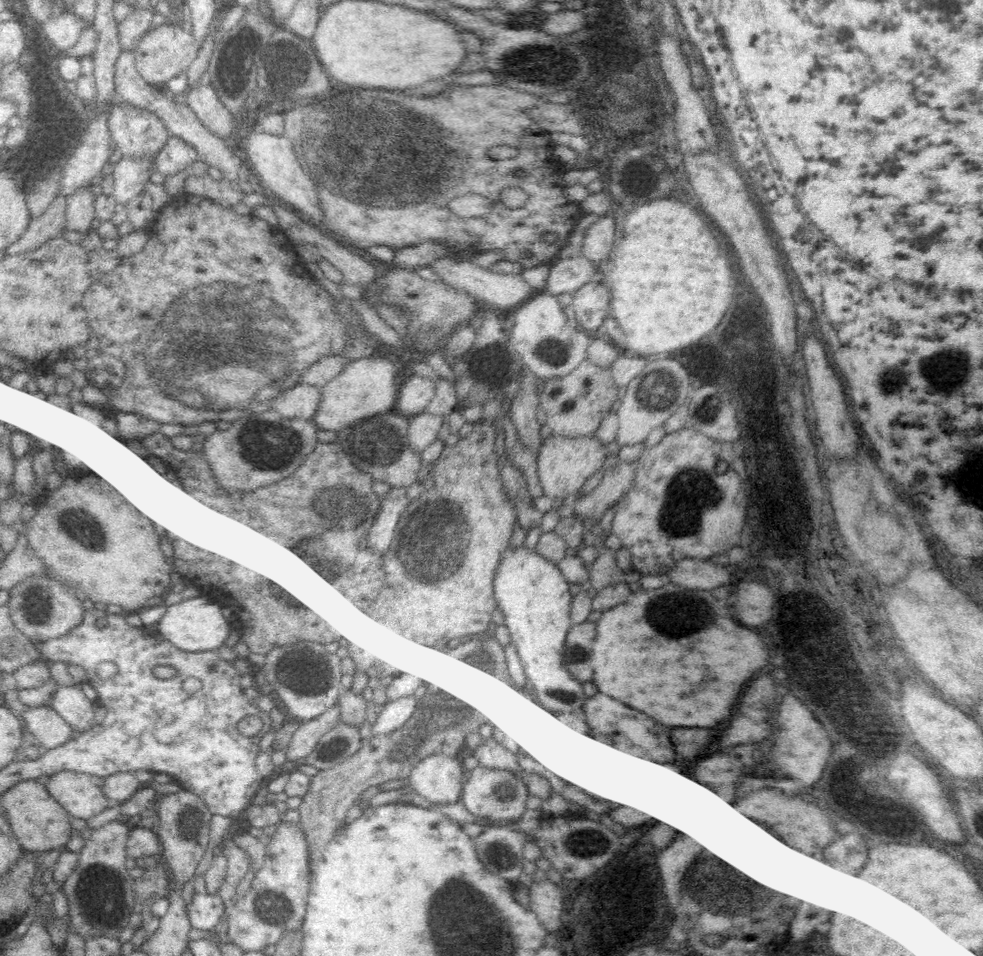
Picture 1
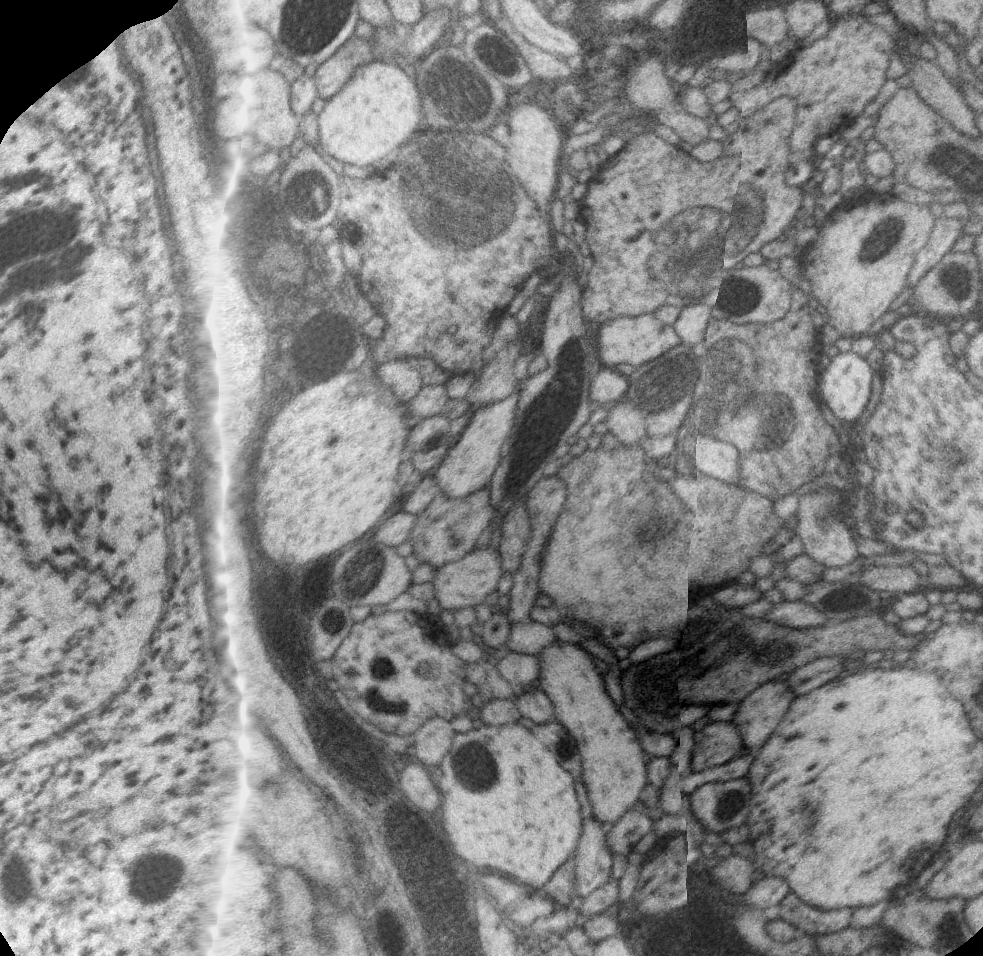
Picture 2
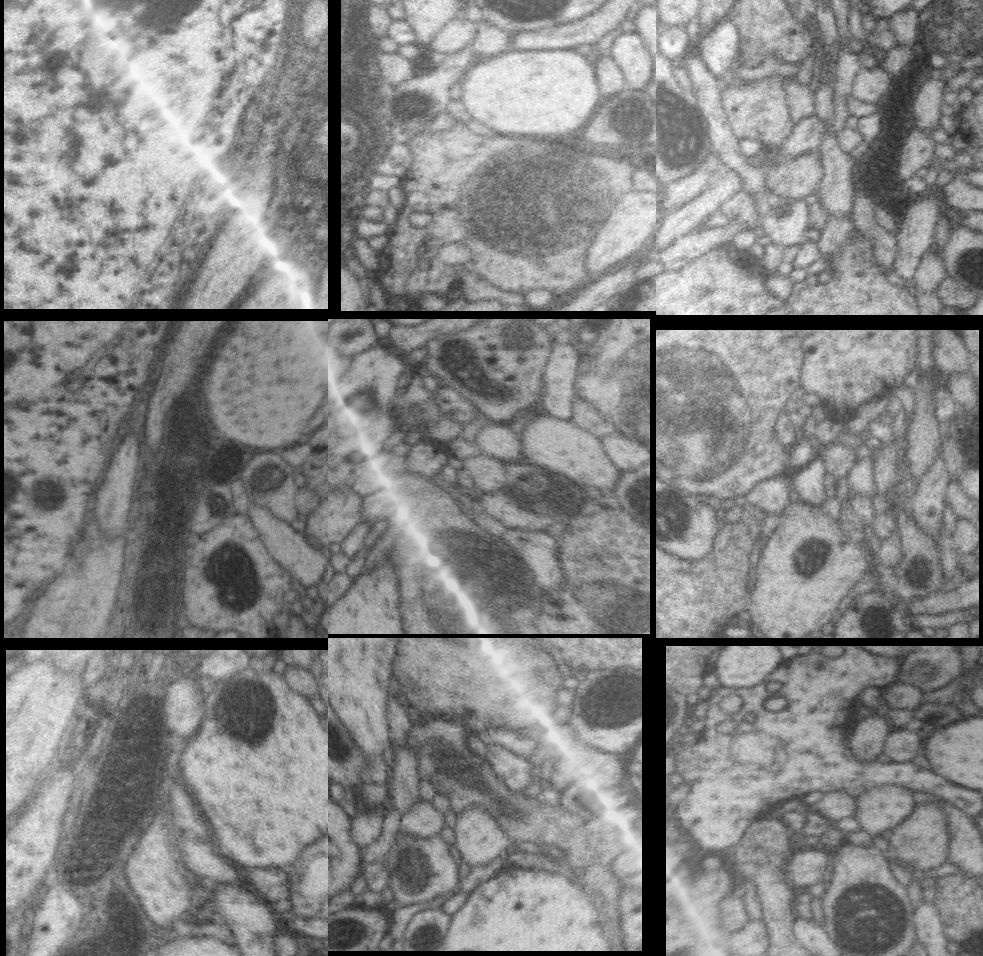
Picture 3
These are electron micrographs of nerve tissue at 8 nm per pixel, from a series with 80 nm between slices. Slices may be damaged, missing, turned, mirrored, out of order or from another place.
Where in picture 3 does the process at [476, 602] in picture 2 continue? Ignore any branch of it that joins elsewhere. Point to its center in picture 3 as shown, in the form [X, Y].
[331, 515]

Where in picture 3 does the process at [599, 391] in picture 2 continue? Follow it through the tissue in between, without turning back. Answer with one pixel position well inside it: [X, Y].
[499, 442]

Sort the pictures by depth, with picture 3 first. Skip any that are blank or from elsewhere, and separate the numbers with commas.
3, 1, 2

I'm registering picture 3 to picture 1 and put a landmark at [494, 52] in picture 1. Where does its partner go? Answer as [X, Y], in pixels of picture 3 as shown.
[439, 96]

